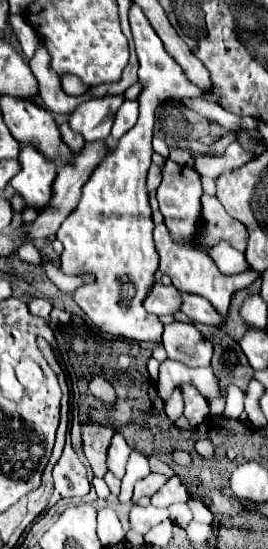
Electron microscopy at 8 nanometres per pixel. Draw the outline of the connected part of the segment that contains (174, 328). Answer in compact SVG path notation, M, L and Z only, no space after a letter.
M171 323L165 325L161 343L169 359L181 361L187 367L209 367L213 355L213 343L205 339L193 323Z

